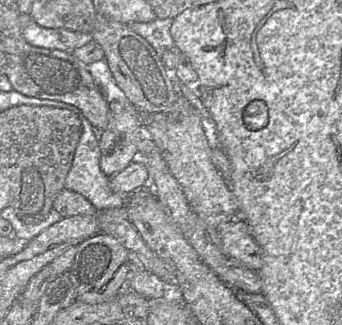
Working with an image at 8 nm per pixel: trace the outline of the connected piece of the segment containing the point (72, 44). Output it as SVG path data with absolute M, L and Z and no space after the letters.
M29 21L21 30L27 43L35 47L72 52L92 40L91 34L63 28L49 29Z

